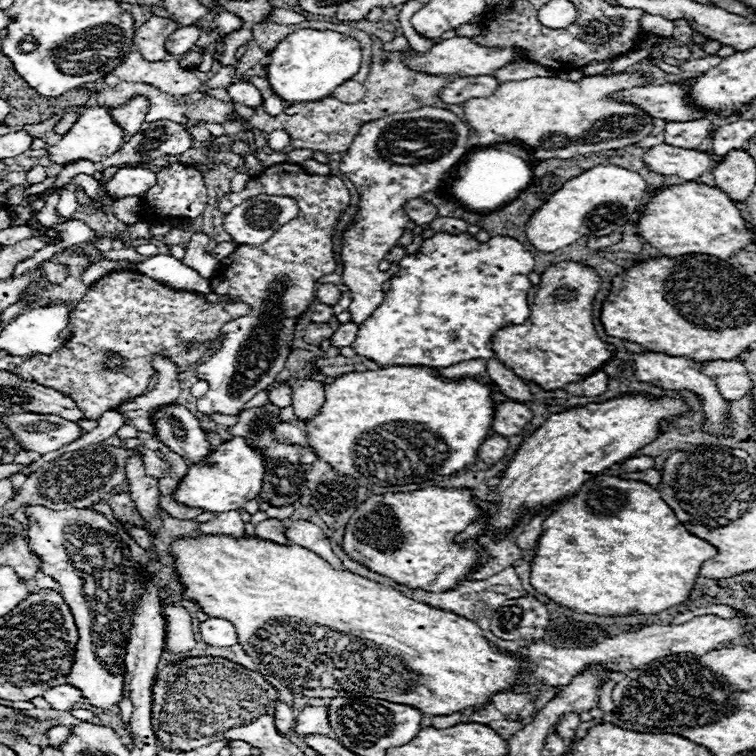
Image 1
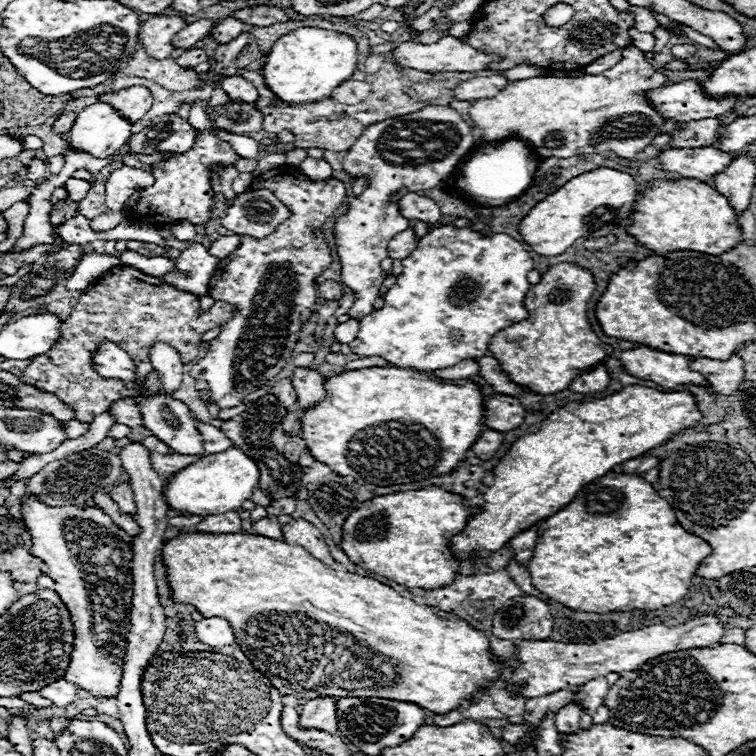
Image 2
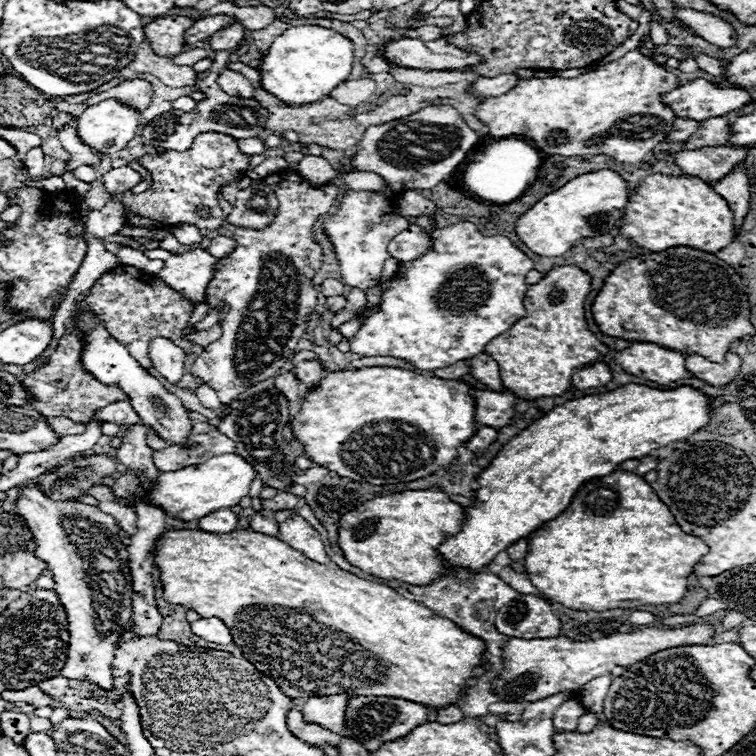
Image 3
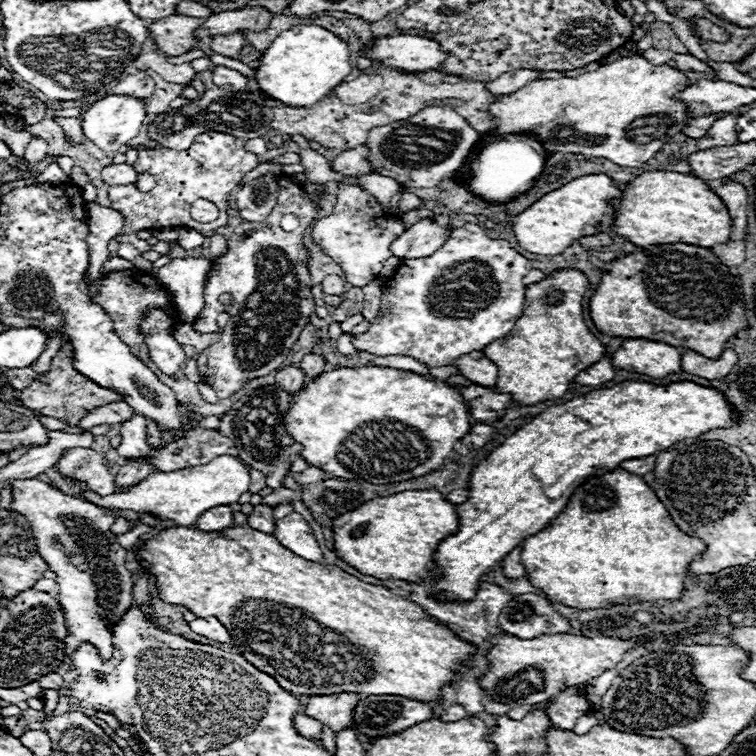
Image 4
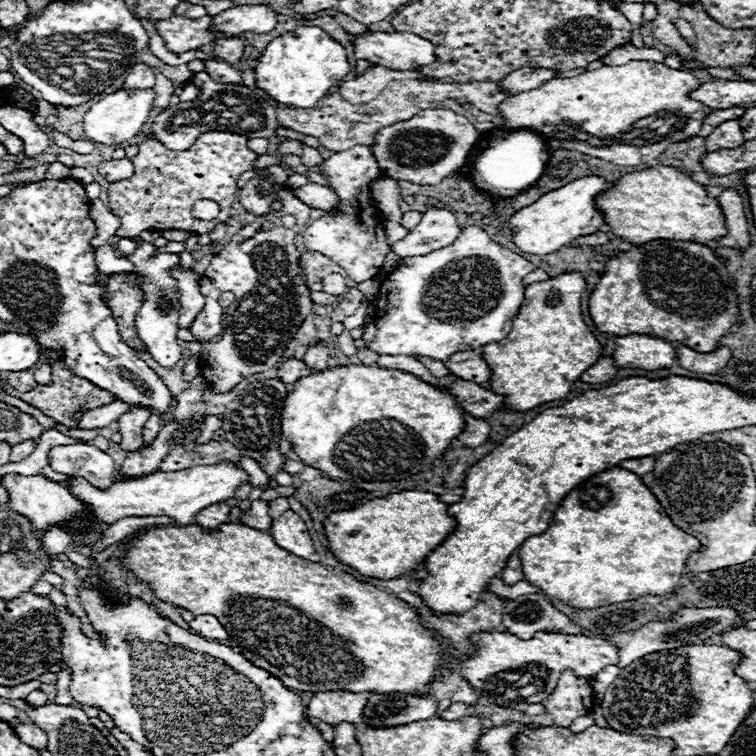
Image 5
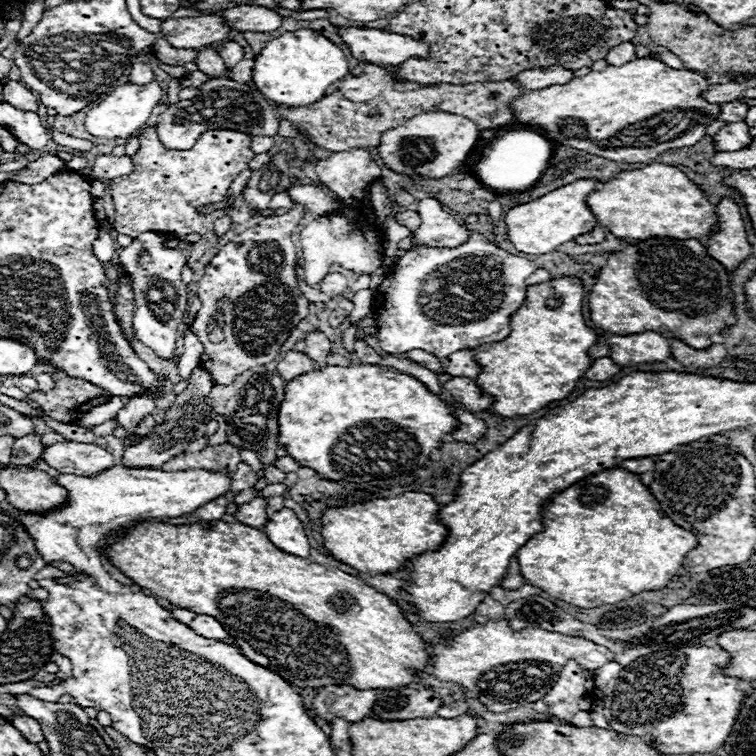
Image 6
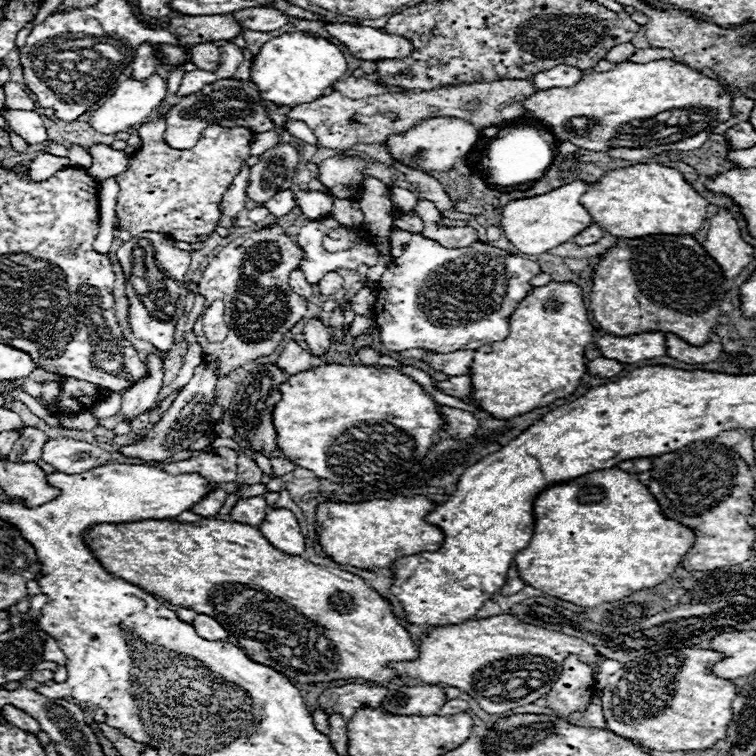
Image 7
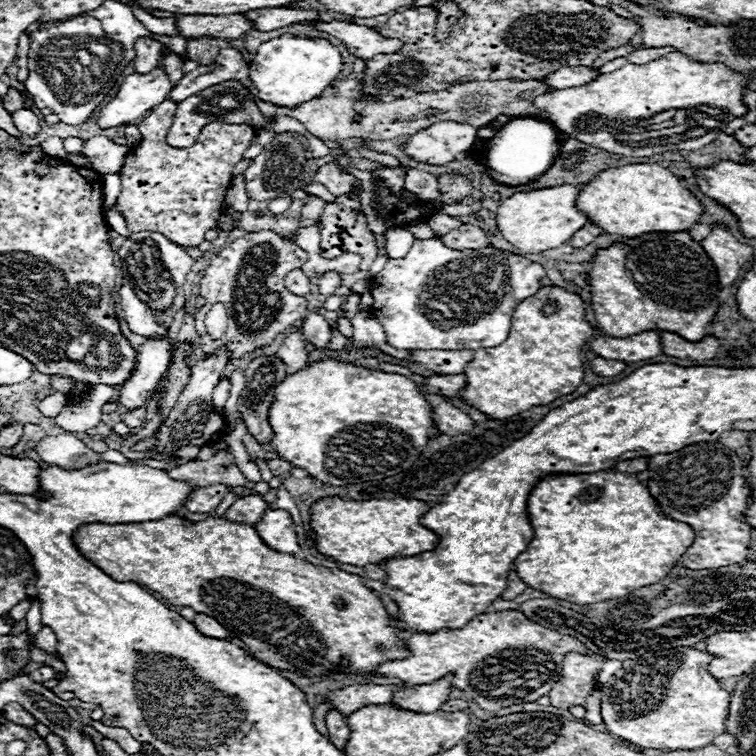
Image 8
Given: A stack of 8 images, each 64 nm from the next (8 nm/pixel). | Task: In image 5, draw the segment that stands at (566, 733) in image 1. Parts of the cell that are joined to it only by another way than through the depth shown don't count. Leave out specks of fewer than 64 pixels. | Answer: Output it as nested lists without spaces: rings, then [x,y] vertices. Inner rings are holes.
[[[564,670],[556,690],[544,700],[544,706],[556,726],[570,726],[576,716],[586,714],[594,706],[588,678],[578,678],[572,670]]]

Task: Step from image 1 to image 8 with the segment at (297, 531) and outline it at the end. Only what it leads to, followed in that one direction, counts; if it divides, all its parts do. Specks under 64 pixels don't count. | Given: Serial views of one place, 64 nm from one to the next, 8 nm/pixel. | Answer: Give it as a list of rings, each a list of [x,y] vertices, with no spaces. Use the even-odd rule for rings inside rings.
[[[266,510],[264,516],[254,524],[254,530],[270,550],[284,554],[300,552],[294,522],[286,510]]]

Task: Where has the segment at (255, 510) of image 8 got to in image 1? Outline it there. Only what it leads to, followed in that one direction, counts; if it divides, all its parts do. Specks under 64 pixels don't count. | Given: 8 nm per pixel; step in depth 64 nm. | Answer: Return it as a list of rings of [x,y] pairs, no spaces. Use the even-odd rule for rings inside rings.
[[[268,518],[260,524],[256,524],[256,536],[262,540],[270,540],[270,542],[278,542],[278,544],[288,544],[284,528],[280,524],[280,520],[276,518]]]

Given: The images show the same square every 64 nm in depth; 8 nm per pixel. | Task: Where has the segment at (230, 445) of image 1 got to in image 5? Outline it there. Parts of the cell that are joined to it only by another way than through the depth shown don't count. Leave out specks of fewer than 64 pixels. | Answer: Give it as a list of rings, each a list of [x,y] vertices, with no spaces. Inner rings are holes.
[[[224,462],[214,466],[192,466],[178,472],[156,470],[140,478],[116,476],[114,484],[108,490],[100,490],[84,478],[70,478],[68,488],[74,498],[78,498],[82,504],[90,508],[92,528],[104,532],[114,522],[130,516],[168,516],[174,518],[180,526],[188,526],[202,508],[232,498],[236,486],[240,486],[246,480],[248,476],[244,470]]]

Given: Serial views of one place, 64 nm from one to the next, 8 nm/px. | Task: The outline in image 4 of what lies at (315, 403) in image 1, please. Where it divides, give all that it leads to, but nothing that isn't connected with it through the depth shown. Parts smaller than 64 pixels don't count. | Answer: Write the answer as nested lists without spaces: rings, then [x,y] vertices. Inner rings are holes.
[[[314,352],[312,354],[306,354],[302,358],[302,362],[300,362],[300,368],[304,370],[304,374],[308,378],[314,378],[314,376],[322,374],[324,372],[324,366],[326,366],[326,360],[320,354],[314,354]]]

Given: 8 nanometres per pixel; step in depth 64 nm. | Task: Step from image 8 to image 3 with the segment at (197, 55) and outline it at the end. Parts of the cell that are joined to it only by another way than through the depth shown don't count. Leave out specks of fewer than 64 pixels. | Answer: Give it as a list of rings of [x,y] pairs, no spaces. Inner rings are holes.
[[[228,68],[220,72],[216,82],[226,94],[240,94],[242,98],[252,98],[252,94],[254,94],[252,84],[242,74],[238,74],[234,70],[228,70]]]

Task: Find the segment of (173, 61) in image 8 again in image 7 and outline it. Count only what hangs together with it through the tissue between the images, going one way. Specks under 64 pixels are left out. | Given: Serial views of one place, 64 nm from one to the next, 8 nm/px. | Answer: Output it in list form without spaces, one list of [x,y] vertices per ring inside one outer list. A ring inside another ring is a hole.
[[[170,66],[170,70],[168,70],[168,92],[170,94],[174,94],[178,90],[182,76],[184,76],[184,70],[180,66]]]

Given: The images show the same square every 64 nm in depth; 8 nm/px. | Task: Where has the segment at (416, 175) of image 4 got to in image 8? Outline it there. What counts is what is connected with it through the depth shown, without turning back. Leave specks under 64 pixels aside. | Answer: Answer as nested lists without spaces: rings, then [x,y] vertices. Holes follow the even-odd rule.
[[[438,122],[420,134],[408,136],[404,152],[420,162],[446,164],[452,162],[460,152],[472,148],[478,130],[460,122]]]

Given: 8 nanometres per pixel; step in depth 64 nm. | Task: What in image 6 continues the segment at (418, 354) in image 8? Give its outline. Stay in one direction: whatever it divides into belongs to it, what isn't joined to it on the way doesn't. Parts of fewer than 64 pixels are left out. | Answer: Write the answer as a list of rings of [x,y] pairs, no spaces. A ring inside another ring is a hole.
[[[458,350],[456,354],[450,354],[448,358],[438,358],[440,368],[450,376],[466,376],[476,378],[478,364],[474,362],[474,350]]]

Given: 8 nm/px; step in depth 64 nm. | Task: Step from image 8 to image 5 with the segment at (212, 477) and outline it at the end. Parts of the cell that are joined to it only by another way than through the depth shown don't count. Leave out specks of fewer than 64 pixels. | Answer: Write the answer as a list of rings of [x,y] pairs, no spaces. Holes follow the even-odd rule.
[[[210,440],[204,446],[194,446],[194,442],[192,442],[192,444],[172,450],[172,454],[168,454],[168,458],[164,458],[164,462],[160,464],[160,470],[176,472],[176,470],[192,468],[192,466],[212,466],[212,464],[218,464],[224,460],[228,460],[232,464],[240,462],[240,450],[232,442]]]

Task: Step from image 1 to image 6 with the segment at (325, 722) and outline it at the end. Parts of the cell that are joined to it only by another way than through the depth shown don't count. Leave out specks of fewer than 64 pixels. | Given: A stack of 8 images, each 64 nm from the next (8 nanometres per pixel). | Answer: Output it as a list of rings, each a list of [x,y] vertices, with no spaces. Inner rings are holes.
[[[326,686],[320,688],[312,702],[318,716],[332,722],[334,718],[344,718],[348,722],[358,722],[366,718],[376,702],[380,690],[356,690],[354,686]]]

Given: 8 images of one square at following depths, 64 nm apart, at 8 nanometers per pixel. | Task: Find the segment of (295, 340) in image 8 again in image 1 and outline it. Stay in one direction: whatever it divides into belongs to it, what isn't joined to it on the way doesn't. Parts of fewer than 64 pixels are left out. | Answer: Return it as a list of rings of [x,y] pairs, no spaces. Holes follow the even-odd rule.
[[[284,382],[284,384],[280,384],[280,386],[276,386],[276,388],[270,390],[268,400],[270,400],[272,404],[280,406],[280,408],[286,408],[286,406],[292,404],[292,388]]]

